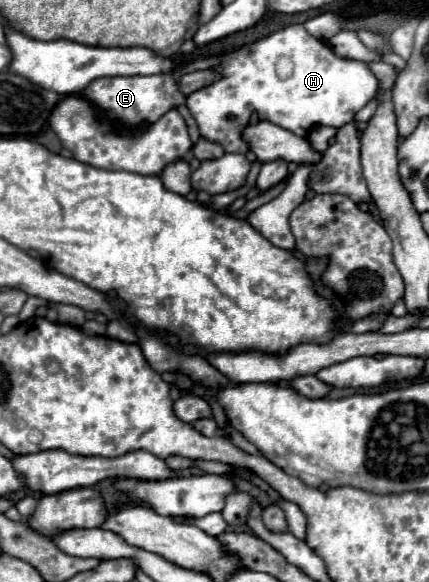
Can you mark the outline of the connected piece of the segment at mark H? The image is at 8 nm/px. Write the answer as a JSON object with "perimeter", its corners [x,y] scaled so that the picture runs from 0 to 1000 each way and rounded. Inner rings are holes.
{"perimeter":[[[669,43],[618,67],[520,95],[506,122],[520,136],[445,160],[436,167],[436,184],[469,232],[515,246],[534,263],[580,259],[580,249],[562,239],[562,222],[590,194],[599,194],[604,204],[622,204],[711,235],[739,215],[790,222],[823,208],[828,194],[879,160],[879,132],[860,122],[855,108],[786,98],[772,81],[720,60],[706,43]],[[650,98],[674,98],[683,105],[683,122],[669,136],[646,132]]]}

